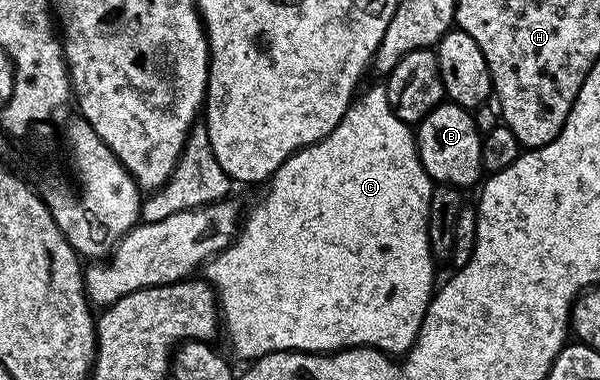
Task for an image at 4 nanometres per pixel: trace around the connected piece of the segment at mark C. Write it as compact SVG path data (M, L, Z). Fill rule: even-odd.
M377 85L370 91L364 91L362 90L355 101L350 103L343 121L335 125L335 129L327 138L297 151L273 174L267 183L269 192L247 211L237 238L228 247L223 248L214 259L210 259L203 268L204 278L217 292L219 315L223 320L223 335L225 331L234 353L245 359L244 361L261 359L273 351L332 353L343 351L346 347L373 347L377 351L385 352L386 355L401 357L412 349L413 342L417 339L429 308L429 301L435 294L435 260L427 237L427 209L435 183L421 164L414 128L395 117L387 101L384 86Z

